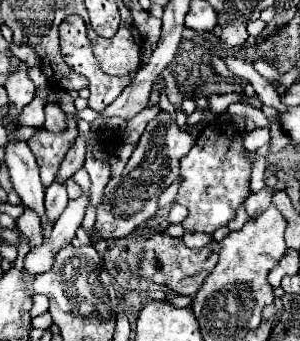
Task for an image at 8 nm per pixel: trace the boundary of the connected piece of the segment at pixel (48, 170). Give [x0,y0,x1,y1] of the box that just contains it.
[29,115,77,187]

